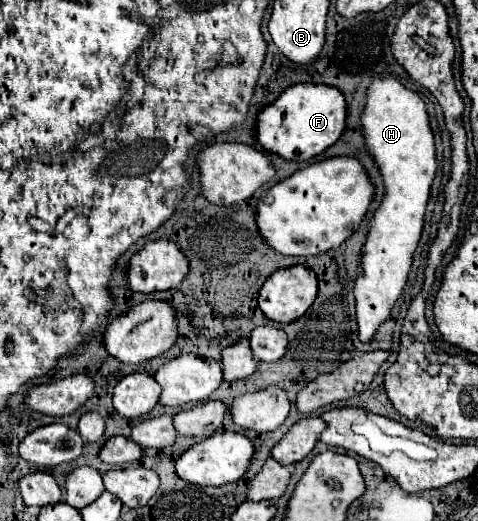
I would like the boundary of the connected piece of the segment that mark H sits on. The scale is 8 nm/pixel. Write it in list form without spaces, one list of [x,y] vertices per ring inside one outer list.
[[[380,78],[368,86],[366,106],[360,114],[360,132],[368,154],[382,174],[386,190],[380,206],[372,214],[368,236],[362,246],[364,274],[354,280],[358,338],[370,342],[376,328],[390,316],[390,310],[408,280],[412,254],[424,226],[430,186],[436,176],[436,152],[422,98],[394,78]]]

